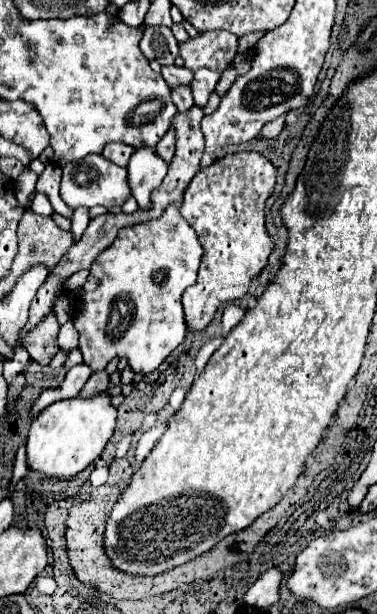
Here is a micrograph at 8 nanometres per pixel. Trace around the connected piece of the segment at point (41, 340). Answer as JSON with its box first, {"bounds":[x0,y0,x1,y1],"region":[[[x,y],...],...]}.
{"bounds":[24,311,60,365],"region":[[[50,311],[44,317],[44,323],[40,323],[40,327],[36,327],[36,331],[30,331],[24,337],[24,349],[30,353],[30,357],[42,365],[48,365],[52,361],[52,357],[58,353],[58,329],[60,323],[56,319],[56,313]]]}

